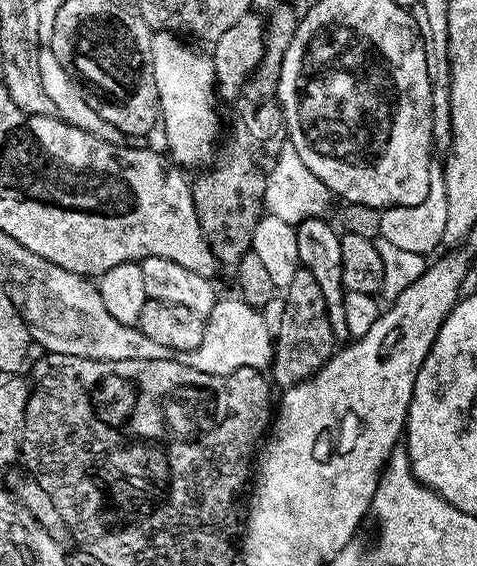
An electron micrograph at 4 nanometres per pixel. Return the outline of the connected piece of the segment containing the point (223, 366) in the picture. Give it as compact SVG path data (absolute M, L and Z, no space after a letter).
M236 296L218 299L205 317L203 343L184 354L185 364L207 375L227 375L240 369L268 370L273 364L274 334L269 333L262 314Z

